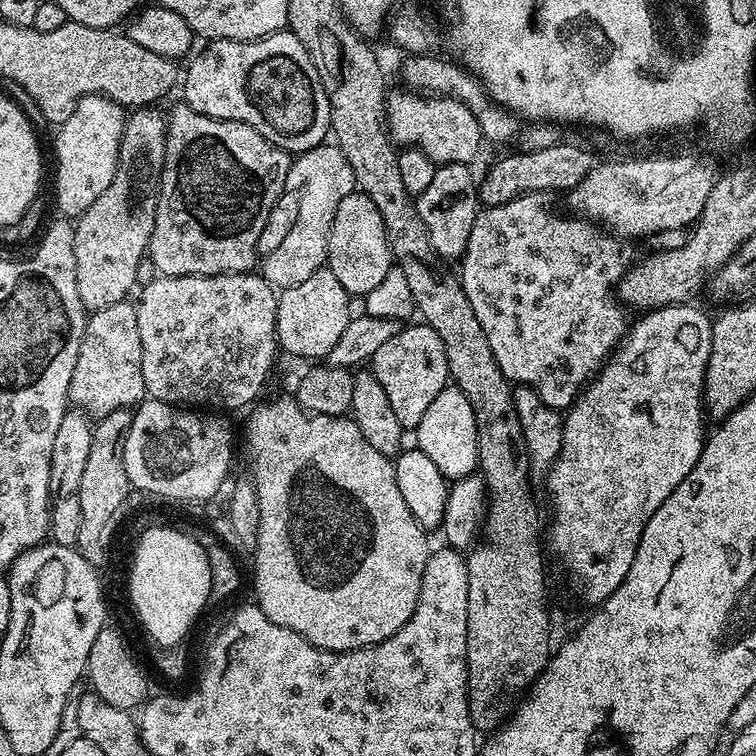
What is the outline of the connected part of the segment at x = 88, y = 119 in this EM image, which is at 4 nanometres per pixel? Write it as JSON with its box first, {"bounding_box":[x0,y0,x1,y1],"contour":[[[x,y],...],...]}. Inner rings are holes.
{"bounding_box":[56,96,126,218],"contour":[[[83,96],[56,136],[56,204],[63,215],[78,218],[114,182],[126,112],[109,96]]]}

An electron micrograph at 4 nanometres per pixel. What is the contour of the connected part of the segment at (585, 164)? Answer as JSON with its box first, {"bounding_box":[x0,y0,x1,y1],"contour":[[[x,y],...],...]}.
{"bounding_box":[478,142,598,205],"contour":[[[563,142],[538,152],[514,152],[496,161],[478,180],[478,200],[481,205],[504,205],[525,194],[546,194],[548,190],[566,192],[585,177],[598,163],[597,157],[580,146]]]}

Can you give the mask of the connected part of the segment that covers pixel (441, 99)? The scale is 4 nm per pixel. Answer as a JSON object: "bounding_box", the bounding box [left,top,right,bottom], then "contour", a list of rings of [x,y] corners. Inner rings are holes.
{"bounding_box":[386,90,482,166],"contour":[[[411,90],[389,91],[386,96],[386,127],[393,145],[420,148],[438,166],[473,163],[482,137],[478,118],[462,102],[449,96],[417,94]]]}

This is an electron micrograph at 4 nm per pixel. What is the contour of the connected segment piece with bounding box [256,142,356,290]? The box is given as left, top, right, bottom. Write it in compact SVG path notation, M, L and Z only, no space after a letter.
M325 142L308 152L299 153L286 174L284 193L270 210L270 218L256 247L259 275L273 288L283 290L298 286L310 278L310 274L325 267L334 214L338 214L342 198L355 188L356 179L350 170L350 162L346 162L335 143Z

